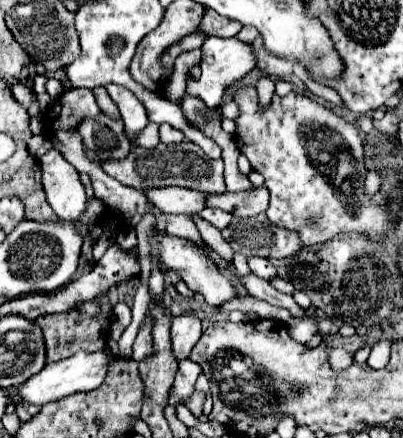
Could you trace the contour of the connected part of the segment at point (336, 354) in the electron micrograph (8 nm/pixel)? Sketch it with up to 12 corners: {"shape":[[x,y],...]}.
{"shape":[[341,348],[327,350],[329,364],[335,372],[353,364],[351,352]]}

